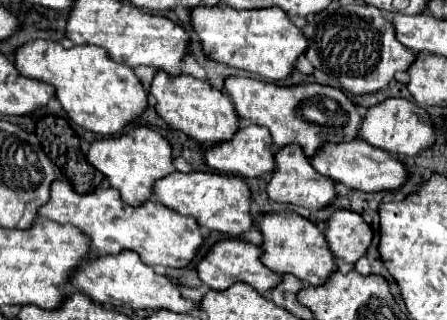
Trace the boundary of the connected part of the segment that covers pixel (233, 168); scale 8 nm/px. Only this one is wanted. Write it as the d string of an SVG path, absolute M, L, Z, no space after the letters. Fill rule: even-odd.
M259 125L241 127L233 135L233 139L221 141L203 151L203 159L211 169L215 169L217 173L239 175L239 177L259 177L263 173L271 173L273 171L273 155L275 155L275 151L273 151L273 141L269 137L269 131Z

